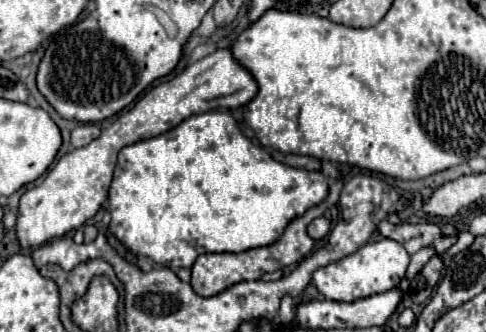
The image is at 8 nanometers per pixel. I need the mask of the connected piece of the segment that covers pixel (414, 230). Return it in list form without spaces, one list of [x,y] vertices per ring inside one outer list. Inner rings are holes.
[[[383,219],[377,227],[377,233],[385,239],[393,239],[401,243],[409,255],[419,251],[425,245],[433,245],[439,255],[443,255],[453,243],[455,237],[441,237],[439,225],[435,223],[417,223],[417,225],[393,225],[387,219]]]

